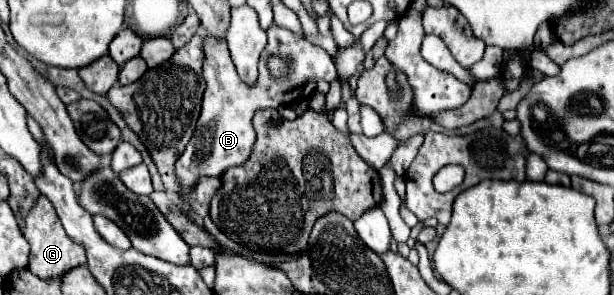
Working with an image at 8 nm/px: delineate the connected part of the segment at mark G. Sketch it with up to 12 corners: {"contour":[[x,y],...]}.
{"contour":[[40,195],[26,215],[28,269],[58,279],[84,265],[84,249]]}

